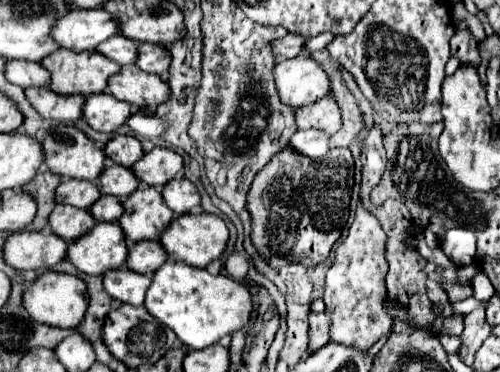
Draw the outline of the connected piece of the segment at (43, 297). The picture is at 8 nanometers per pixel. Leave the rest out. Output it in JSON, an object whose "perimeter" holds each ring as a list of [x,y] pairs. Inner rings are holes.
{"perimeter":[[[46,270],[40,274],[40,278],[24,292],[24,308],[30,312],[30,316],[48,326],[56,328],[72,328],[78,326],[86,314],[88,298],[86,298],[86,284],[72,274],[62,274],[54,270]]]}

